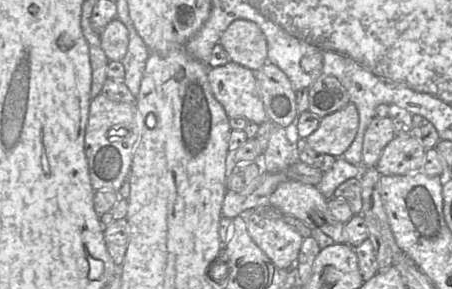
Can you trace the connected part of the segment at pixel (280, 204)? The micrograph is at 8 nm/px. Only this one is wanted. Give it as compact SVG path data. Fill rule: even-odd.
M286 180L272 193L269 205L302 220L310 229L322 231L335 243L345 243L344 223L333 218L327 199L316 186Z

